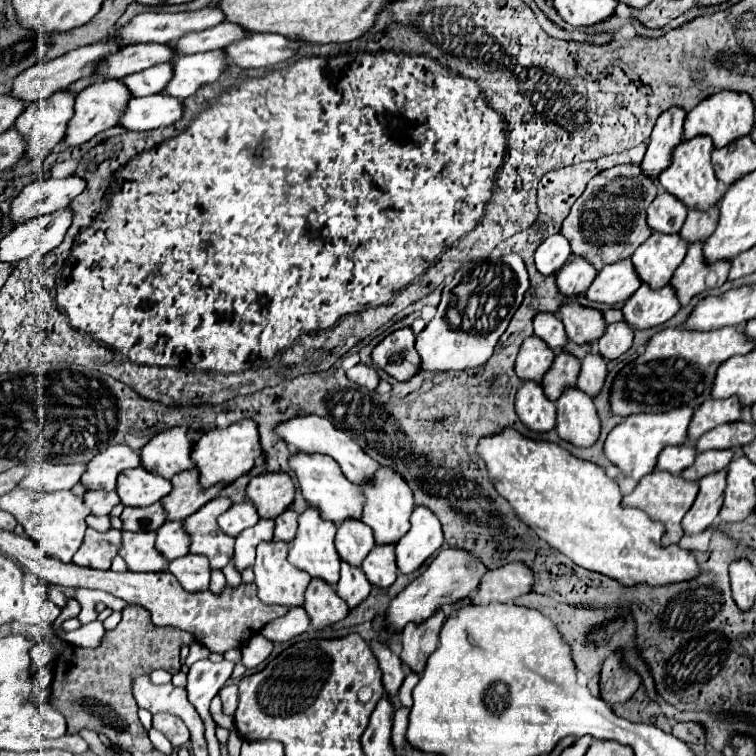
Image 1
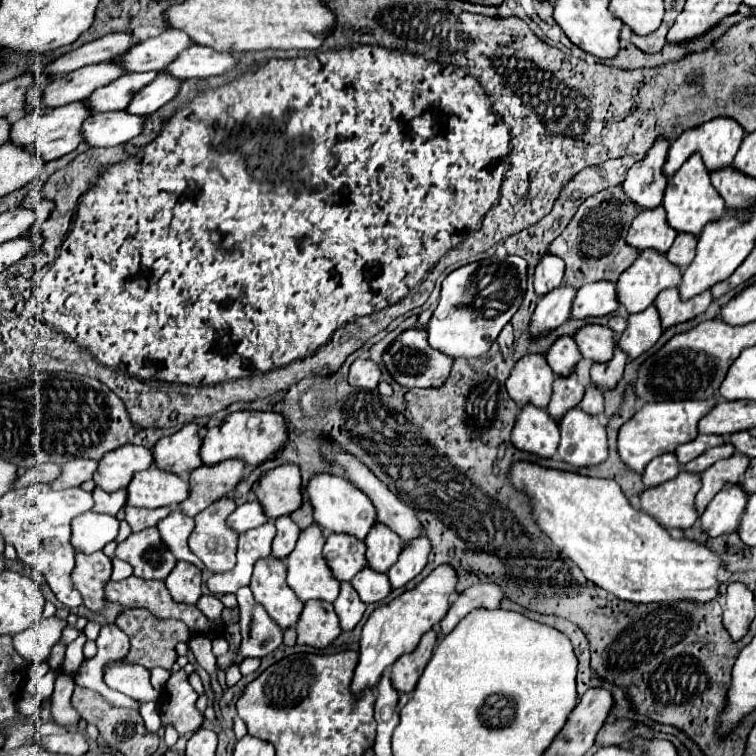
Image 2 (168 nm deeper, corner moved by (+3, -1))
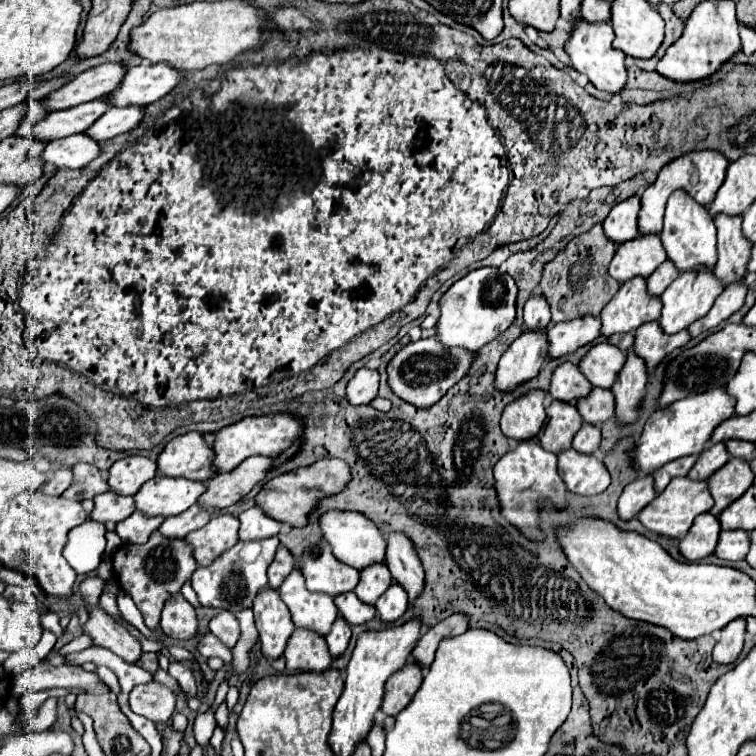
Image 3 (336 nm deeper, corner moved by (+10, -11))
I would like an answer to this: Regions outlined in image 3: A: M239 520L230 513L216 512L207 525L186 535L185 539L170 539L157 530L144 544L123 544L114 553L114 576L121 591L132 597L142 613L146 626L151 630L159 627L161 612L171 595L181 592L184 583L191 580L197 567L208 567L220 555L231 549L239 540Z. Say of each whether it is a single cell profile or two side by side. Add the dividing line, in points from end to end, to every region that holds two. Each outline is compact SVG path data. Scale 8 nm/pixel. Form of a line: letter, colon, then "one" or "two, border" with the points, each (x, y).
A: two, border (184, 540), (191, 553), (197, 566)

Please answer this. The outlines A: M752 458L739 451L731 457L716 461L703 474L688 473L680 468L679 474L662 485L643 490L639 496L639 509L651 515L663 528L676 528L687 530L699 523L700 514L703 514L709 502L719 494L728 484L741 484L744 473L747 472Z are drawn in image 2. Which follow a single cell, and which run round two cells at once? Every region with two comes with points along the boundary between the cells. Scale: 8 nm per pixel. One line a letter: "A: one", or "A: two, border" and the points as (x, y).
A: two, border (701, 474), (700, 488), (695, 495), (694, 501), (695, 508), (699, 514)

